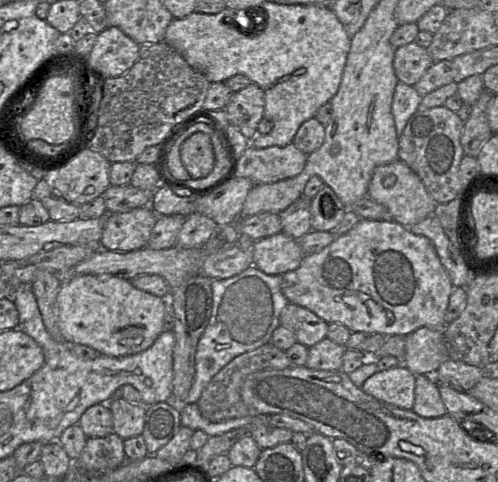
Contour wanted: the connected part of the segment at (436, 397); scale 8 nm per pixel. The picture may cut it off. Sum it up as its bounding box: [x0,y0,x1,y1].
[412,375,447,418]

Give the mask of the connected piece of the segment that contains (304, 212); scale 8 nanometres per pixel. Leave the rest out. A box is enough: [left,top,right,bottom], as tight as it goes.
[279,196,312,240]

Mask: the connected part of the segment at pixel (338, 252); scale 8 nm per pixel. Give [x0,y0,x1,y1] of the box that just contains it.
[281,220,454,336]

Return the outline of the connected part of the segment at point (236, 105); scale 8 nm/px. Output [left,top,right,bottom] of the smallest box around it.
[224,83,265,141]

